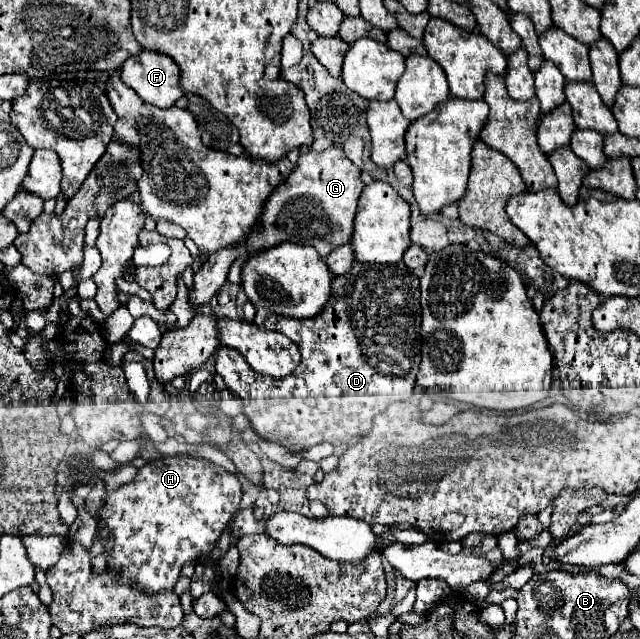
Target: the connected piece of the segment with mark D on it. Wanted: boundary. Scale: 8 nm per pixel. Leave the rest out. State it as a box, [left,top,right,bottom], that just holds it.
[216,261,420,453]

